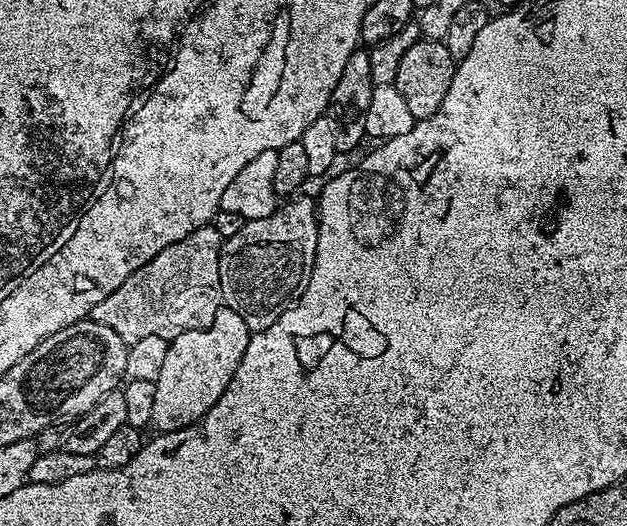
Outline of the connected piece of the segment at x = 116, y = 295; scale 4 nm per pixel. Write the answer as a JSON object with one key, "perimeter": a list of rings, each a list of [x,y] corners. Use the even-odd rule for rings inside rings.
{"perimeter":[[[211,224],[189,232],[185,240],[169,244],[169,248],[157,252],[157,256],[153,256],[149,264],[137,268],[137,272],[133,272],[133,276],[129,276],[129,280],[125,280],[125,284],[117,288],[117,292],[109,292],[109,296],[105,296],[105,300],[101,300],[101,304],[91,310],[90,321],[105,324],[105,328],[113,328],[113,332],[117,332],[117,336],[121,336],[121,340],[128,344],[142,340],[144,336],[161,336],[170,340],[181,336],[181,332],[213,324],[213,316],[217,316],[223,305],[219,261],[224,241]]]}

